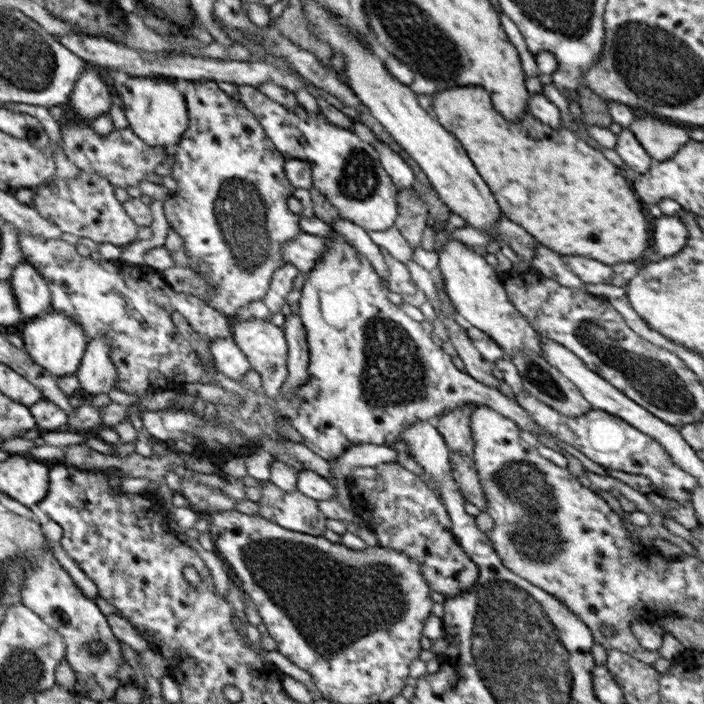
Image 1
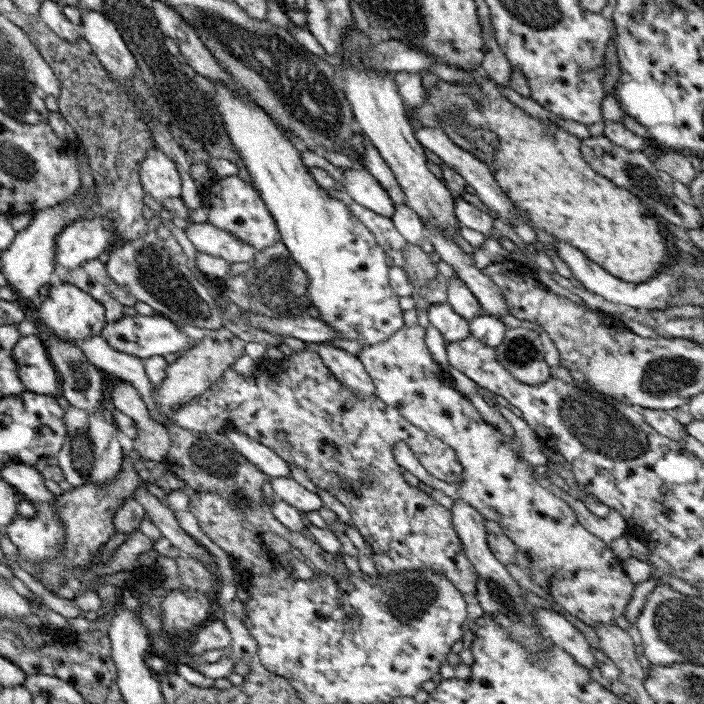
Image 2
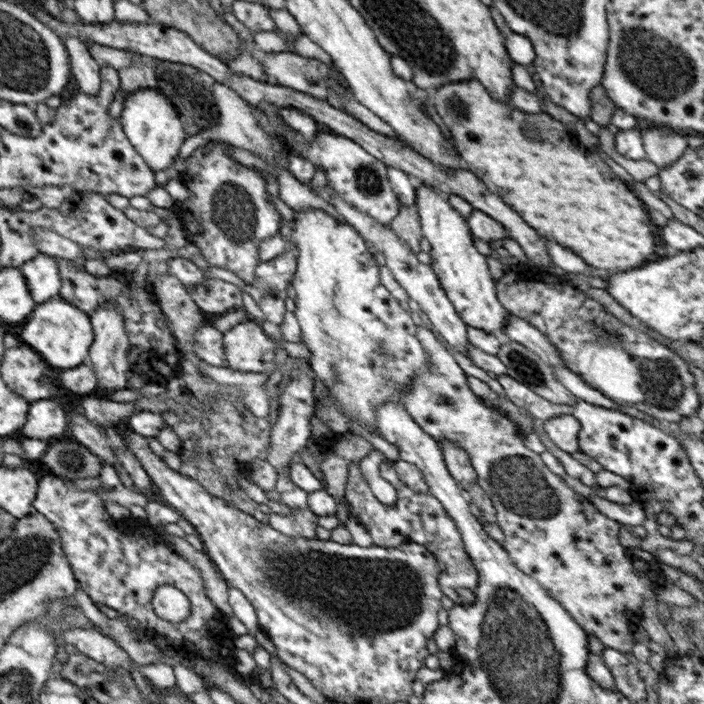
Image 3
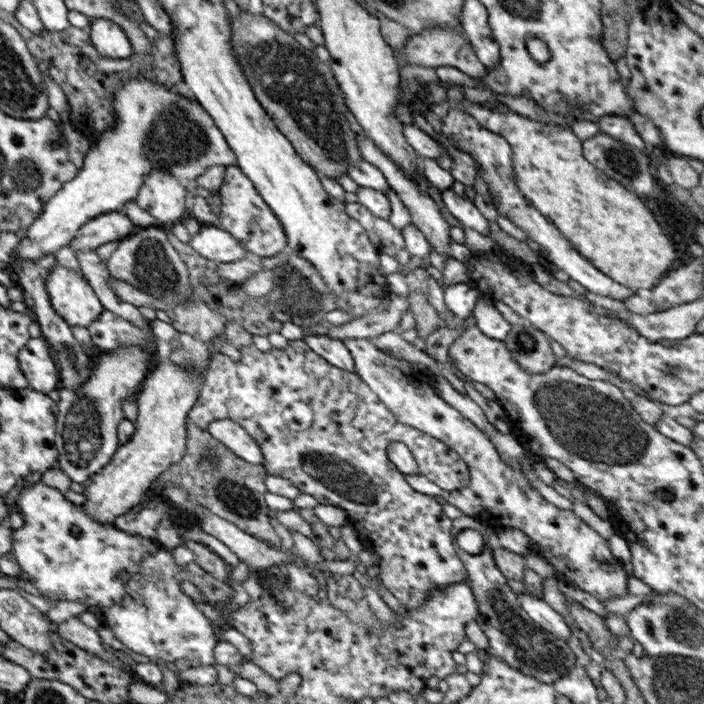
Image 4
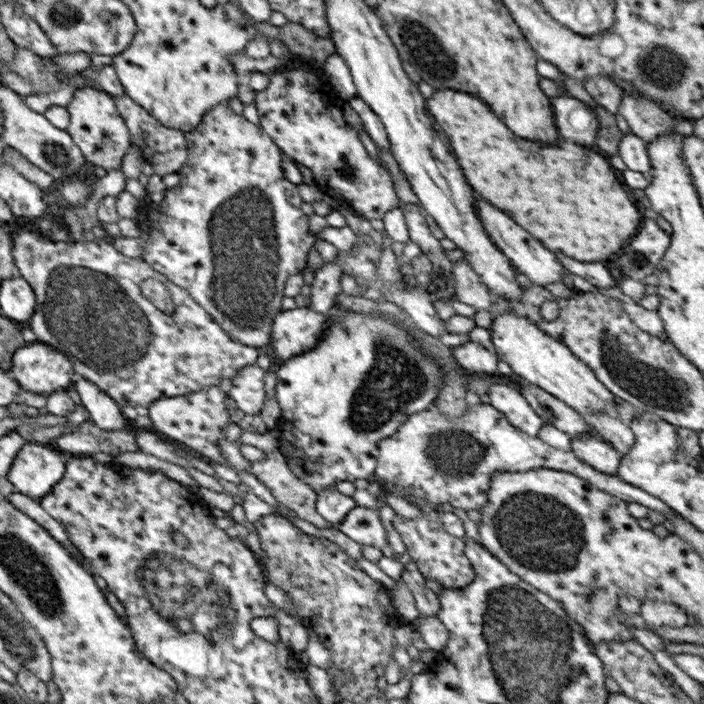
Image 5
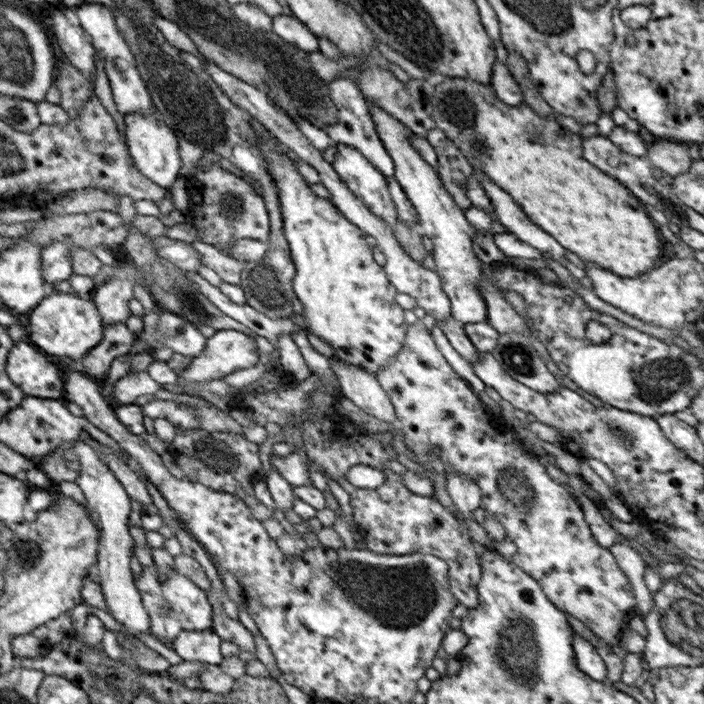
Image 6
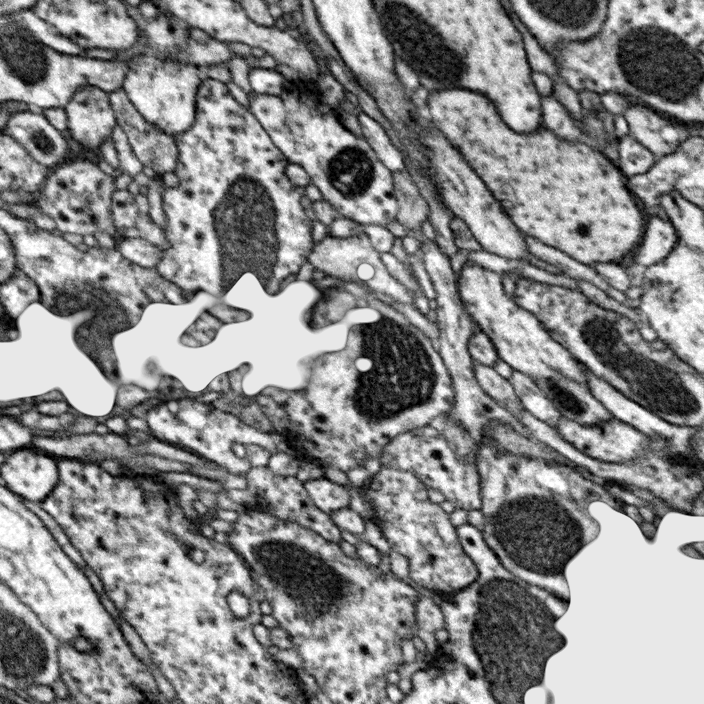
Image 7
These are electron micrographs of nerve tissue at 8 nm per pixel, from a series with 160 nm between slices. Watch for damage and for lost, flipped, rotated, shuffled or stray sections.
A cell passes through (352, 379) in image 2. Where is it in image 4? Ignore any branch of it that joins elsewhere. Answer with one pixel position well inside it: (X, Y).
(334, 352)

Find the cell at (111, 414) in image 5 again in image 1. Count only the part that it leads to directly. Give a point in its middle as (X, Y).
(97, 375)

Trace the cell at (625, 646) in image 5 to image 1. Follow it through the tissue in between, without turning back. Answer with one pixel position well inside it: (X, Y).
(640, 684)

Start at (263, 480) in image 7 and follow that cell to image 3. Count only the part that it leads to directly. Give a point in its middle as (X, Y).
(302, 524)

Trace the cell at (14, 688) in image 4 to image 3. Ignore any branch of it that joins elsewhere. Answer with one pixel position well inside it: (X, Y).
(29, 569)

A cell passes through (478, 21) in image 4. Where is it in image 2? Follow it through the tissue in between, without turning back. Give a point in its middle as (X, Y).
(496, 66)

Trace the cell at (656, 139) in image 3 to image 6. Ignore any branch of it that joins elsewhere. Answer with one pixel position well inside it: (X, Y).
(668, 156)

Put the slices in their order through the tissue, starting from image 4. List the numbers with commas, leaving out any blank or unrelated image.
4, 2, 6, 3, 1, 7, 5

